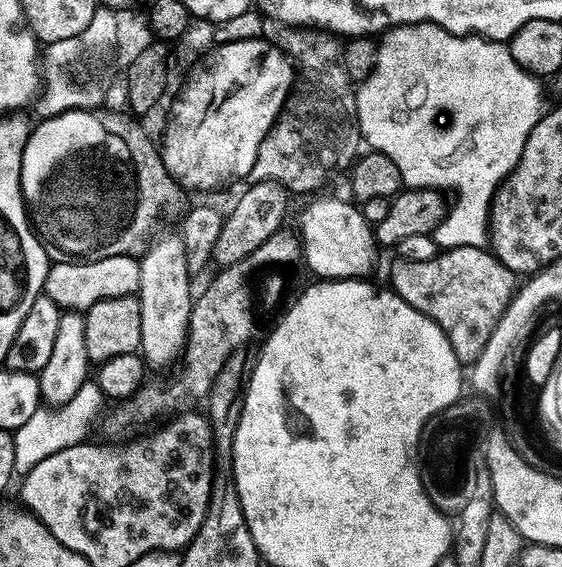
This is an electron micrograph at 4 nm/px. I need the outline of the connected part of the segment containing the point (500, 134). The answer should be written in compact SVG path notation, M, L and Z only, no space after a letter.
M427 22L422 24L401 24L398 28L389 28L387 32L383 33L379 37L376 46L376 65L374 70L370 74L370 78L359 81L358 87L356 88L356 105L358 106L358 126L360 127L360 135L363 143L367 145L373 152L381 152L386 154L386 158L390 158L390 162L394 162L394 166L398 170L401 181L408 188L434 188L437 190L449 190L448 188L456 188L456 208L454 204L454 214L449 215L443 220L439 226L437 226L434 233L436 242L441 249L447 250L449 248L461 248L462 246L470 246L471 248L482 248L489 243L488 239L488 211L492 208L492 195L496 192L496 187L500 185L508 175L514 170L514 166L518 166L518 158L522 158L522 150L526 146L526 138L530 138L530 130L534 130L534 126L538 121L542 113L545 111L546 105L544 105L544 98L540 94L541 81L537 77L533 76L531 72L521 68L520 63L514 58L511 47L507 43L498 40L489 40L480 34L457 34L454 32L447 32L446 29L440 28L437 24L429 24Z

